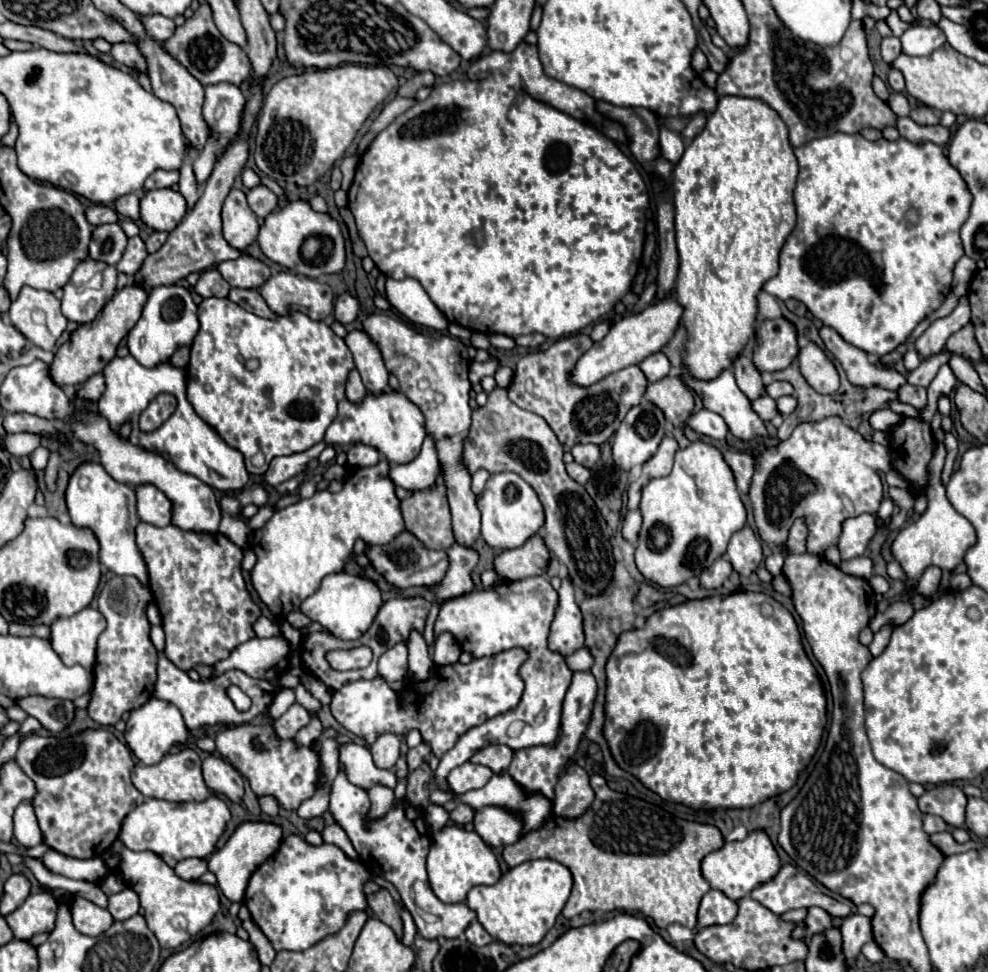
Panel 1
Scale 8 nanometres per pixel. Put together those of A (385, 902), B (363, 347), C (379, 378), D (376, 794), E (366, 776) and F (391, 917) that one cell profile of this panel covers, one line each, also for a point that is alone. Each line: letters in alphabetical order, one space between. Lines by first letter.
A F
B C
D
E

